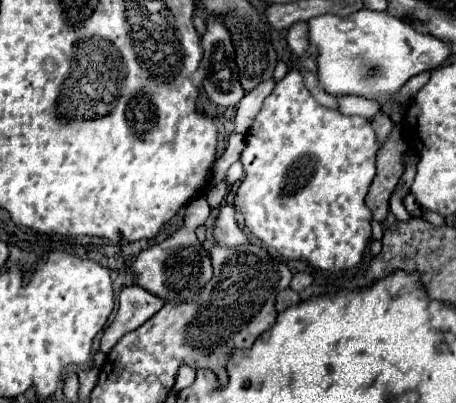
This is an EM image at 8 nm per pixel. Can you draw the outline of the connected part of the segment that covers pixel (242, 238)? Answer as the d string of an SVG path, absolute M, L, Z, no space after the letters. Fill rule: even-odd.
M222 204L218 208L218 216L212 224L212 236L220 246L248 244L246 234L238 228L238 224L234 220L234 206L232 204Z

